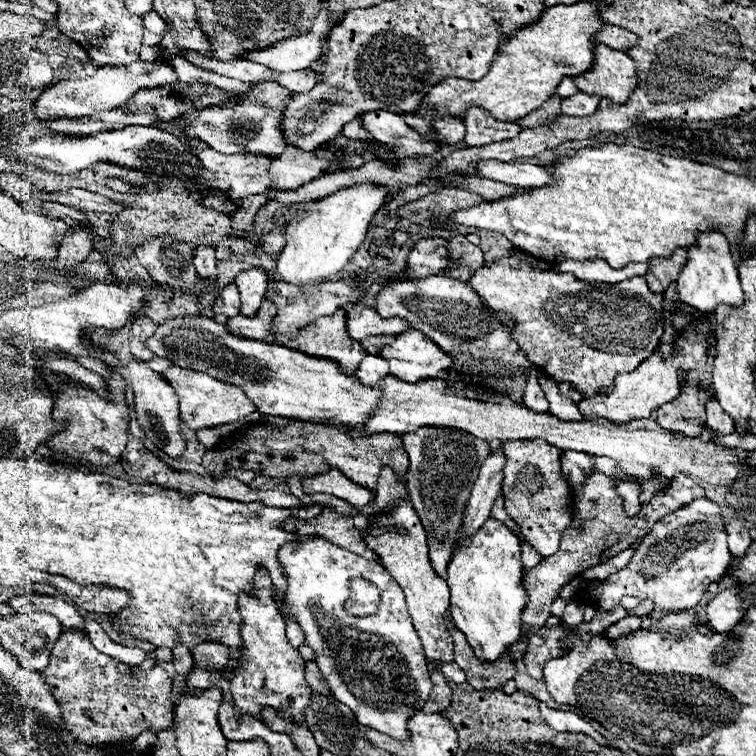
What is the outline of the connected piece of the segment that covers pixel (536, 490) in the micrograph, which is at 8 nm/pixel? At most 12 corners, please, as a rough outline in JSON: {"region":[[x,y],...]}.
{"region":[[506,441],[508,515],[542,557],[574,517],[562,451]]}

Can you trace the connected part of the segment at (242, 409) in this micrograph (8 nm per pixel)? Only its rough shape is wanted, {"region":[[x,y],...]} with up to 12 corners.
{"region":[[170,365],[162,377],[194,431],[254,411],[242,389]]}

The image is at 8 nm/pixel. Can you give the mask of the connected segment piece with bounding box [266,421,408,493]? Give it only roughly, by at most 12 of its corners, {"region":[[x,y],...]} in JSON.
{"region":[[322,423],[274,427],[268,449],[322,455],[376,493],[380,469],[400,477],[400,435],[348,435]]}

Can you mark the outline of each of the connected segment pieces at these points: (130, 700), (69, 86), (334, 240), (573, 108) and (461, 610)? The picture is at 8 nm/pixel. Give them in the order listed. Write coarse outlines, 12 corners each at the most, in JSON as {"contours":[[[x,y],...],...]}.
{"contours":[[[64,631],[42,671],[76,741],[172,725],[168,673]],[[152,63],[100,67],[32,99],[42,121],[124,105],[138,89],[176,81]],[[358,183],[298,211],[278,273],[332,281],[364,243],[388,185]],[[582,91],[562,99],[564,115],[592,115],[600,97]],[[496,519],[448,563],[450,615],[482,663],[522,637],[518,537]]]}

